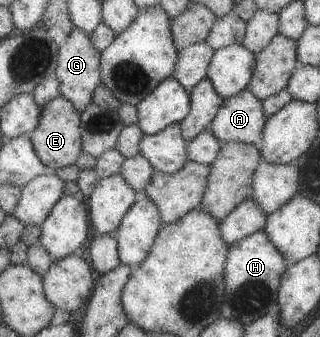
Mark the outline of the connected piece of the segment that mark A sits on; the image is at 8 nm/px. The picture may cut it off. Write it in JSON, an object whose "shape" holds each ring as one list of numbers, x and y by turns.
{"shape":[[244,88,223,99,207,129,221,143,242,142,256,145,266,119,260,100]]}

